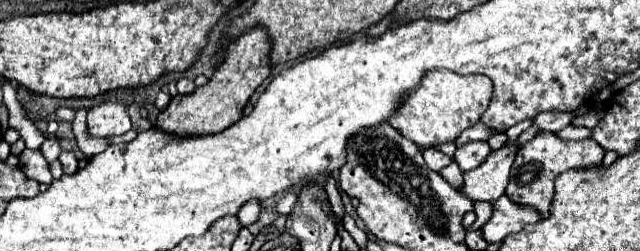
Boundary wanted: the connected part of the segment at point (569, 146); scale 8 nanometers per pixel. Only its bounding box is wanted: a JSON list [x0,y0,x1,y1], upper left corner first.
[506,132,604,216]

